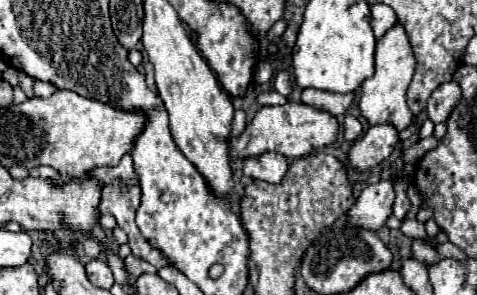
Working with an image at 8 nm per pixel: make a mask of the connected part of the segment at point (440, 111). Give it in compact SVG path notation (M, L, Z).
M449 81L449 83L443 83L439 85L429 101L427 101L427 114L429 119L434 124L444 123L451 113L451 109L457 105L461 97L461 87L455 83L455 81Z

